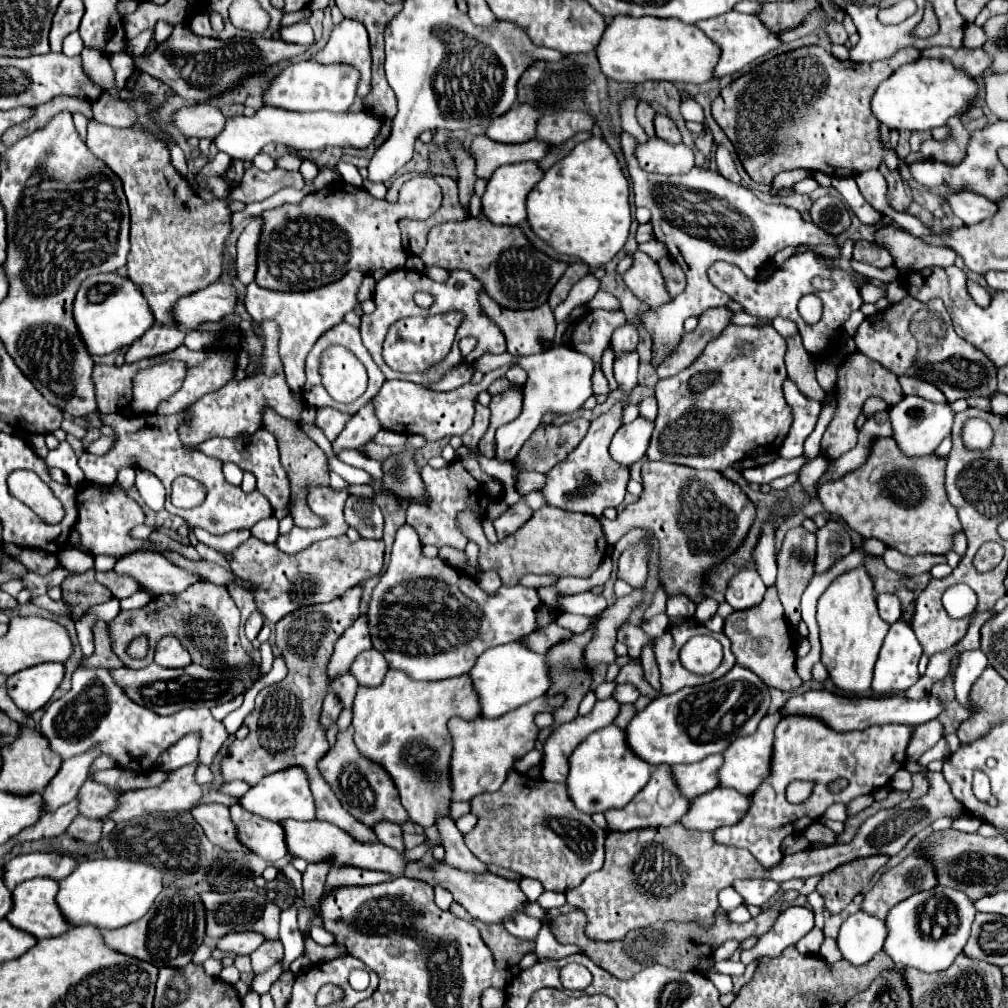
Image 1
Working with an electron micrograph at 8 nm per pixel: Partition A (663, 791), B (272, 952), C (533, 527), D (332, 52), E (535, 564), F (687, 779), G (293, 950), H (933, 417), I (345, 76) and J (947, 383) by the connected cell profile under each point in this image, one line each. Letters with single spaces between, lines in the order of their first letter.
A
B
C E
D
F
G
H
I
J

